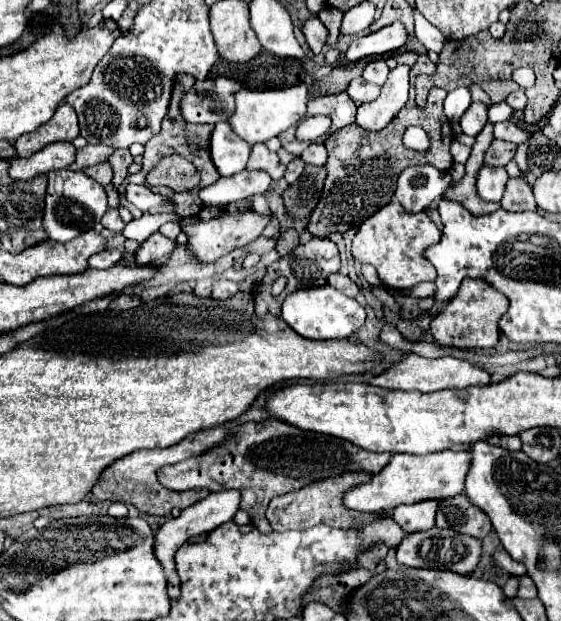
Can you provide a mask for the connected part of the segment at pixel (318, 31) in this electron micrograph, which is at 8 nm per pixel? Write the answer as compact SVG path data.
M311 18L303 24L303 34L305 34L305 40L309 44L309 48L313 50L313 54L319 54L326 44L328 30L321 24L319 18Z

